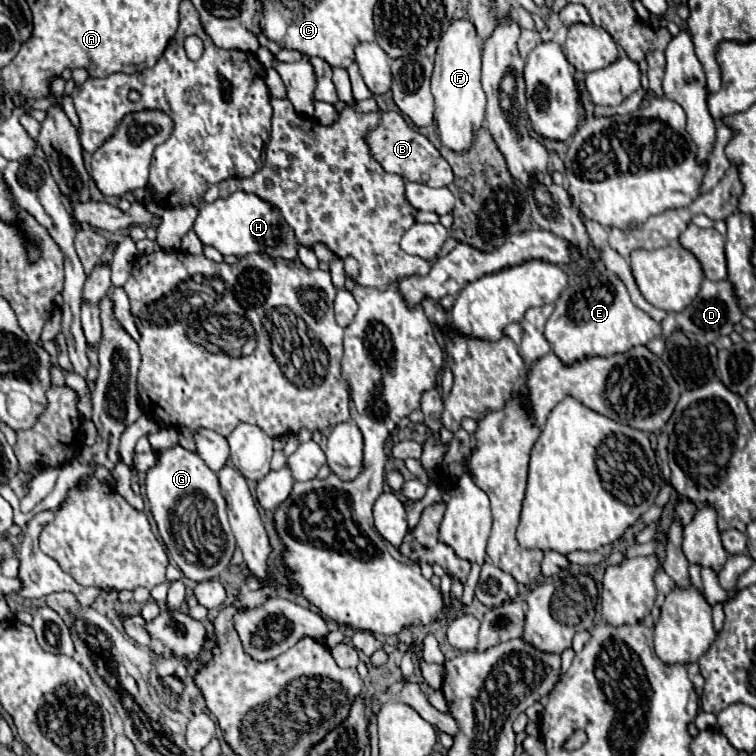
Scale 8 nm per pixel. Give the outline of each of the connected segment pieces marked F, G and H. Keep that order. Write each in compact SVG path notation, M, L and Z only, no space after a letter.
M455 18L435 52L435 70L431 76L435 122L441 142L455 152L463 152L473 144L473 138L485 120L485 92L481 88L481 42L483 40L477 36L469 18Z
M183 446L161 448L157 452L157 464L147 472L145 494L149 500L151 514L159 526L159 534L183 570L183 574L193 582L203 582L217 578L231 562L235 550L235 538L229 528L225 500L219 492L219 480L213 470L191 450Z
M233 192L227 198L219 198L211 204L203 204L201 212L193 224L193 230L197 232L199 240L203 244L209 244L217 248L223 256L245 256L251 252L267 254L271 258L283 258L283 260L297 260L297 246L299 240L295 240L295 232L291 232L291 226L279 216L279 210L273 204L267 204L267 200L247 194L247 192Z

